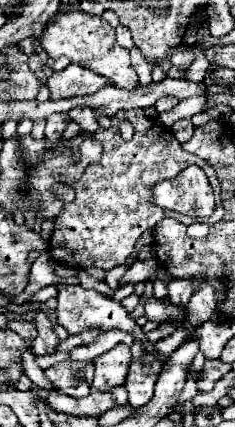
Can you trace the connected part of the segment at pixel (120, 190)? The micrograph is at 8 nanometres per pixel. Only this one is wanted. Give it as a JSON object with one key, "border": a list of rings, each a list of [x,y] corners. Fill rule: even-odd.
{"border":[[[120,110],[120,112],[116,112],[116,116],[112,118],[112,126],[110,126],[110,128],[98,128],[98,130],[94,132],[94,136],[102,142],[102,146],[104,146],[104,154],[102,154],[100,162],[90,164],[90,166],[84,170],[84,174],[82,174],[76,182],[72,182],[72,188],[76,190],[76,198],[74,198],[72,204],[66,204],[64,210],[60,210],[60,214],[56,216],[56,220],[54,220],[54,234],[52,234],[52,242],[50,242],[50,256],[52,256],[56,262],[60,262],[62,266],[72,266],[72,268],[78,268],[78,270],[80,270],[80,268],[94,268],[94,266],[96,266],[96,268],[102,268],[102,270],[110,270],[110,268],[114,268],[114,266],[126,264],[128,258],[130,258],[130,254],[132,254],[132,248],[134,248],[136,240],[140,238],[140,234],[142,234],[144,230],[154,228],[162,218],[166,218],[166,216],[164,216],[166,210],[162,210],[162,208],[158,208],[158,206],[152,204],[152,200],[150,200],[150,188],[152,188],[160,178],[172,178],[170,172],[180,172],[180,170],[184,170],[186,166],[190,166],[190,164],[186,162],[188,158],[184,158],[182,154],[178,154],[182,160],[176,160],[176,154],[174,154],[174,158],[172,158],[172,152],[170,152],[170,150],[180,150],[180,152],[186,152],[186,150],[182,150],[180,142],[174,138],[174,134],[172,134],[166,126],[162,126],[158,120],[148,118],[148,116],[144,114],[144,110]],[[122,118],[128,118],[128,120],[132,122],[134,130],[136,130],[136,134],[134,134],[132,140],[122,140],[120,134],[118,134],[118,122],[120,122]]]}

